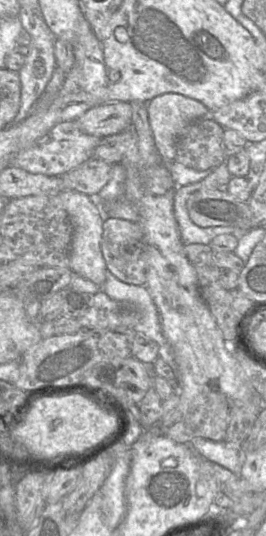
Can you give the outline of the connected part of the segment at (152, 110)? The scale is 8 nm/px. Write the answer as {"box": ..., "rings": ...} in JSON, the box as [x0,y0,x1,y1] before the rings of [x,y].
{"box":[148,93,211,169],"rings":[[[165,93],[157,96],[149,101],[148,104],[148,116],[149,123],[152,128],[155,145],[164,160],[165,166],[169,169],[172,162],[176,161],[177,155],[177,141],[183,131],[194,121],[210,116],[211,111],[201,102],[186,97],[178,93]]]}

